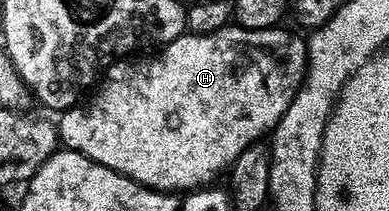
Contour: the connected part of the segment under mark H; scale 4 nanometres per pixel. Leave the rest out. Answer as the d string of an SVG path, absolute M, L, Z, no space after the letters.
M230 22L223 28L216 29L215 32L197 33L188 31L173 42L162 45L158 51L148 56L151 56L148 60L124 58L115 61L110 68L106 69L98 87L90 93L90 96L92 95L91 101L89 101L89 96L86 102L74 104L73 107L62 109L58 113L57 127L59 139L64 149L85 154L93 162L101 162L101 166L109 166L109 170L120 172L122 176L136 180L138 184L153 188L157 192L182 194L193 192L196 188L208 187L212 182L218 181L215 179L222 172L224 175L235 163L235 159L248 146L260 143L274 129L279 119L285 114L285 110L289 110L293 98L299 92L299 87L303 85L303 77L307 75L307 40L304 37L294 36L291 32L286 32L283 26L267 29L245 29L236 22Z

